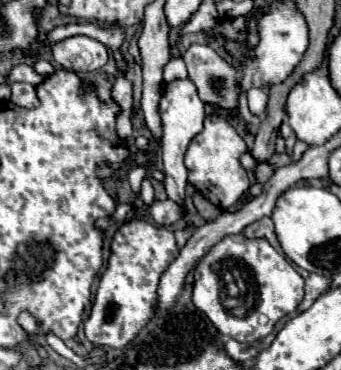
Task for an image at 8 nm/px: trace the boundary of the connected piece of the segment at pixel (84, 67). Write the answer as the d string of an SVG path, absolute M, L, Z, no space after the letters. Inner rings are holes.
M78 35L68 37L52 45L54 61L64 69L72 69L76 73L88 73L104 67L108 63L108 49L98 39Z

